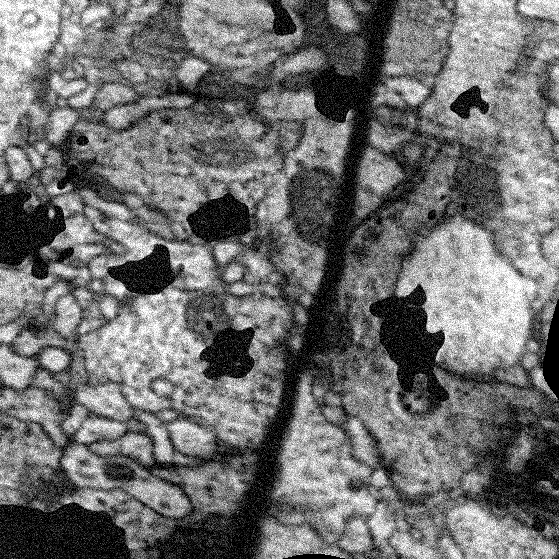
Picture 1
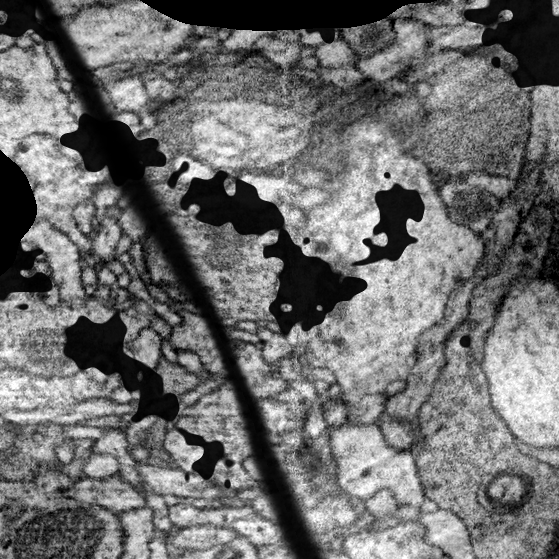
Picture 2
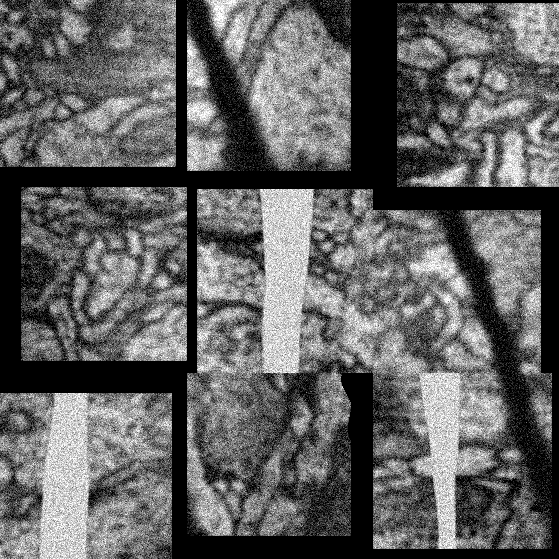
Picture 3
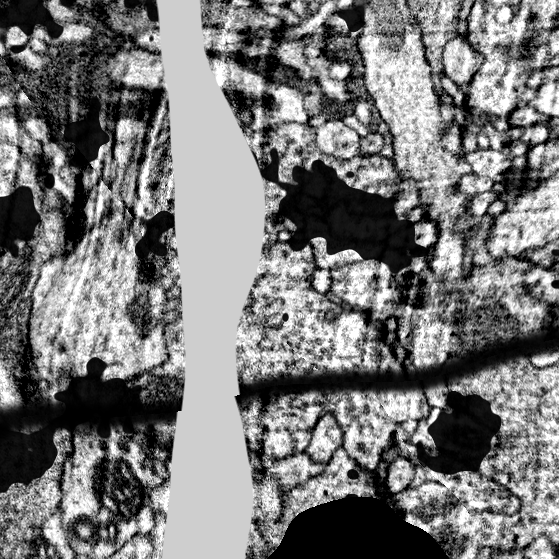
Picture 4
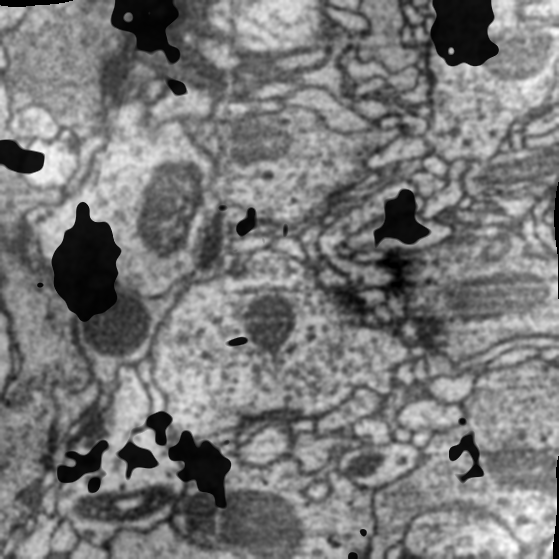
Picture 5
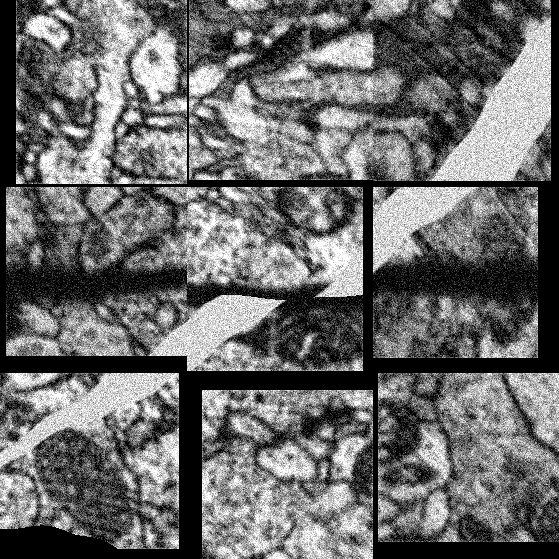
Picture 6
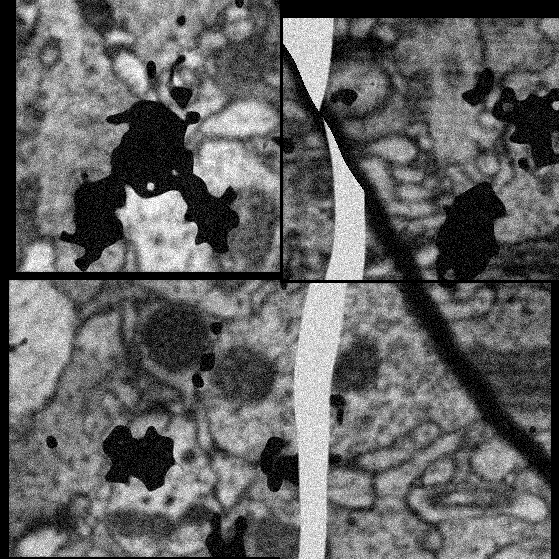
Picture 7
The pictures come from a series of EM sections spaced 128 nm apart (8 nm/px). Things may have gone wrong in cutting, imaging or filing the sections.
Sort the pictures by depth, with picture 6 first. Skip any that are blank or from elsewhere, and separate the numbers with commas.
6, 4, 7, 5, 1, 2, 3

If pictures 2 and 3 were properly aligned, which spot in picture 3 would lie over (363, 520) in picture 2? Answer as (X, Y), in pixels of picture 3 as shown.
(395, 274)

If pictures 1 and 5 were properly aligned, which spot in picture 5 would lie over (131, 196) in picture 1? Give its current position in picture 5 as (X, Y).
(358, 196)

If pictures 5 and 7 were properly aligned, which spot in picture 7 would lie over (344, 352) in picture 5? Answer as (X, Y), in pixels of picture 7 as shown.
(430, 384)

